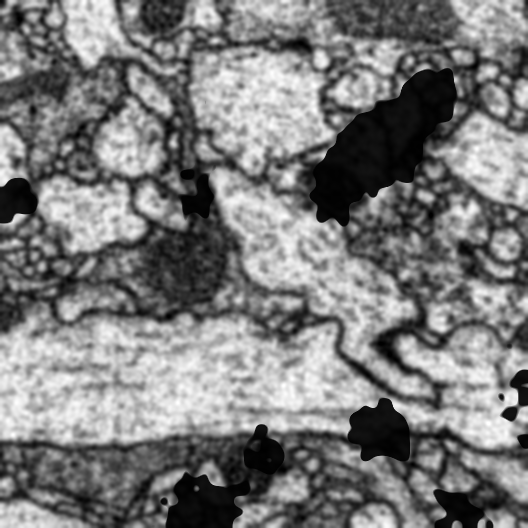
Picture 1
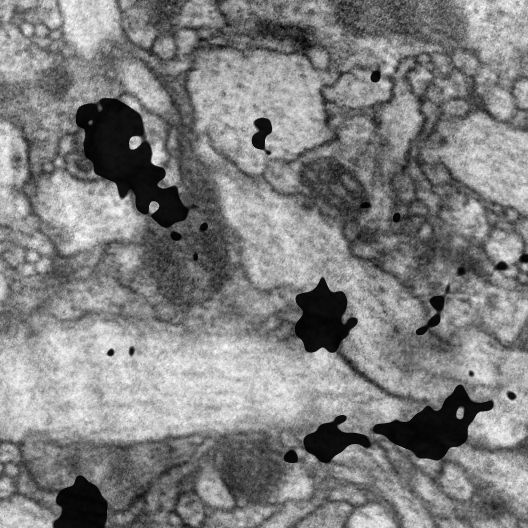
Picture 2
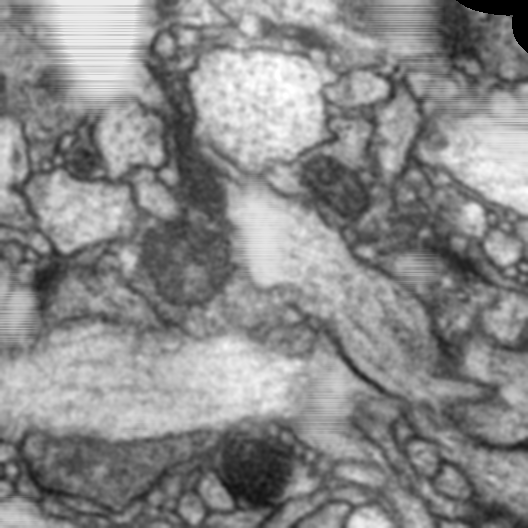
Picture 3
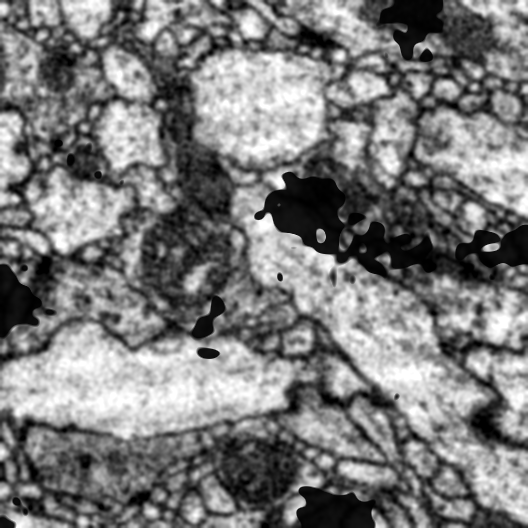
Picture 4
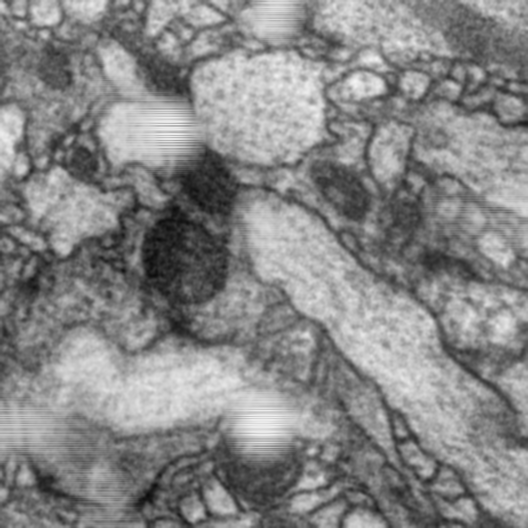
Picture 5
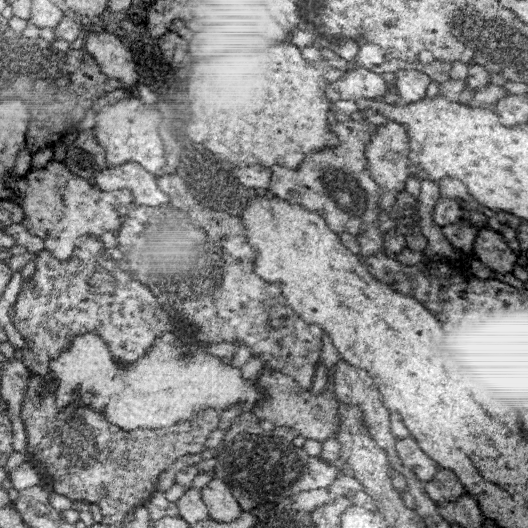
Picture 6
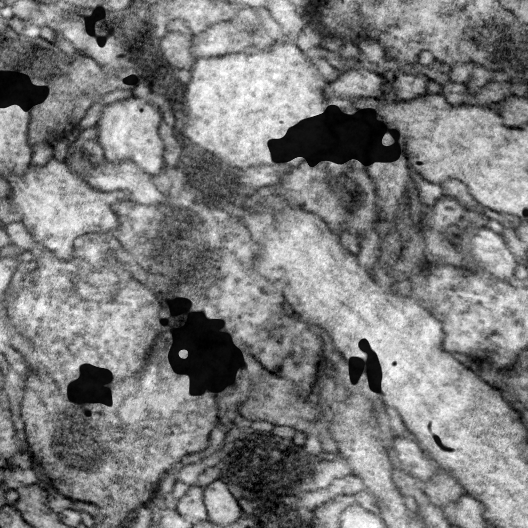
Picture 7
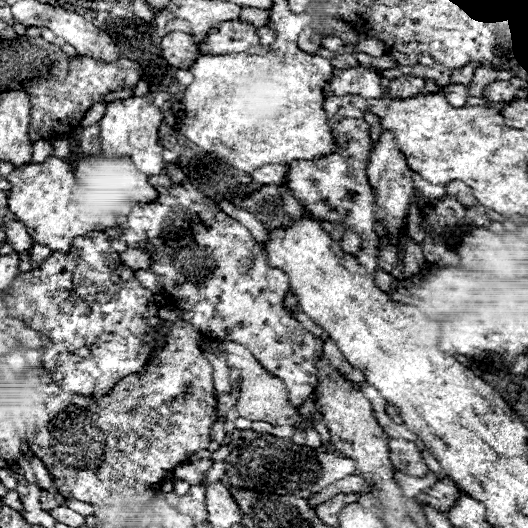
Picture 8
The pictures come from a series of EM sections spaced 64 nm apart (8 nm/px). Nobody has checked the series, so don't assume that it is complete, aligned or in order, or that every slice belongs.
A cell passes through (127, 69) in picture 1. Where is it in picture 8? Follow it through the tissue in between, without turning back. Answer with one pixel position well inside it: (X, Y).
(76, 30)

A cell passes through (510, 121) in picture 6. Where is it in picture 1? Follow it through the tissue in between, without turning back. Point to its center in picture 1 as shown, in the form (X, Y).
(496, 101)

